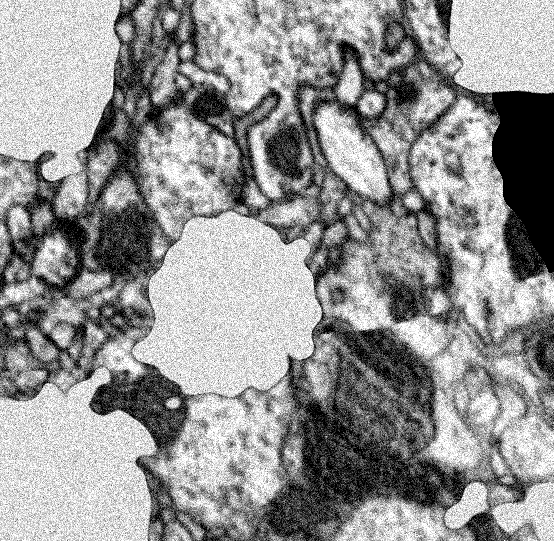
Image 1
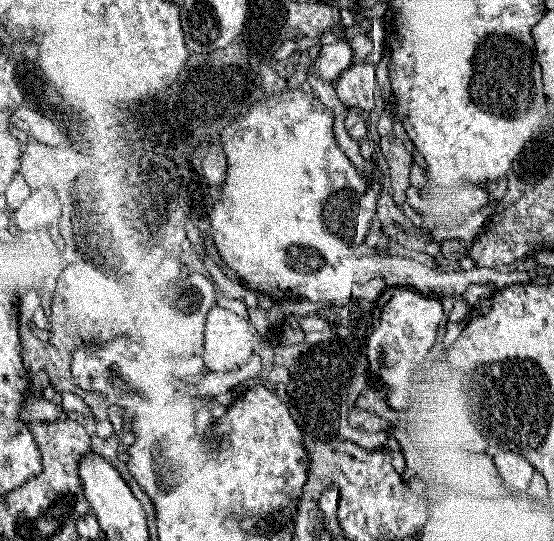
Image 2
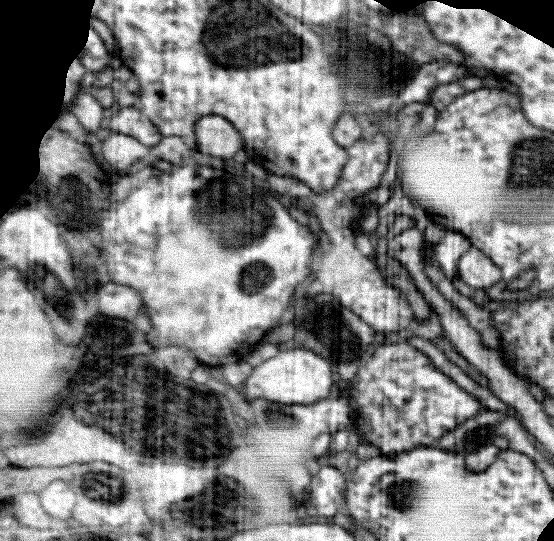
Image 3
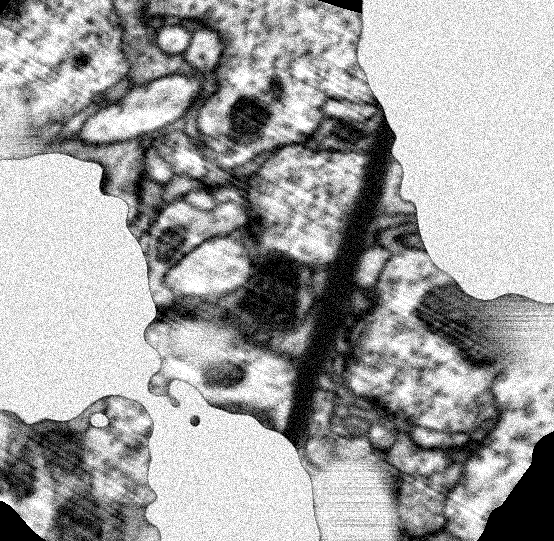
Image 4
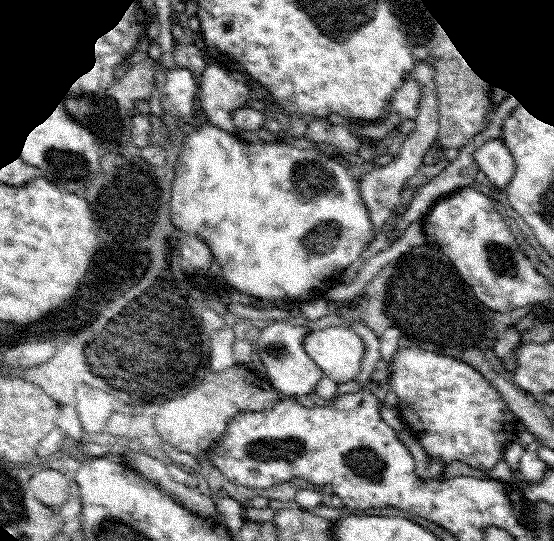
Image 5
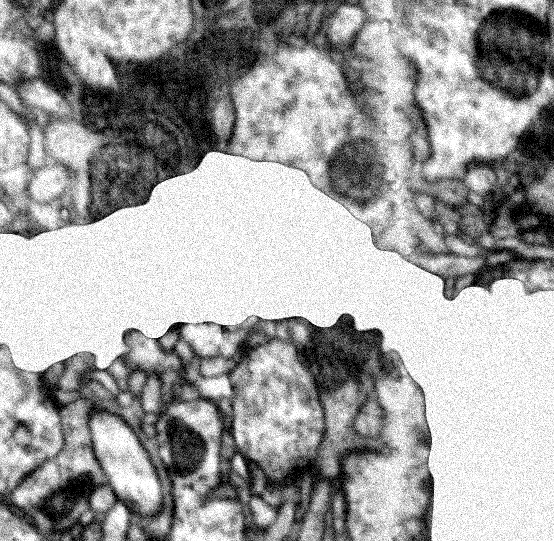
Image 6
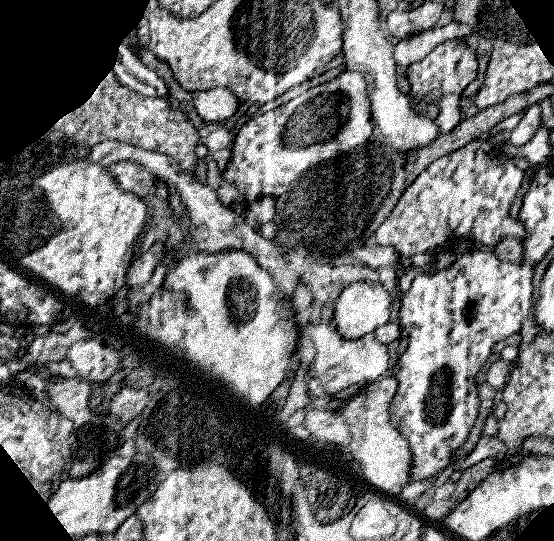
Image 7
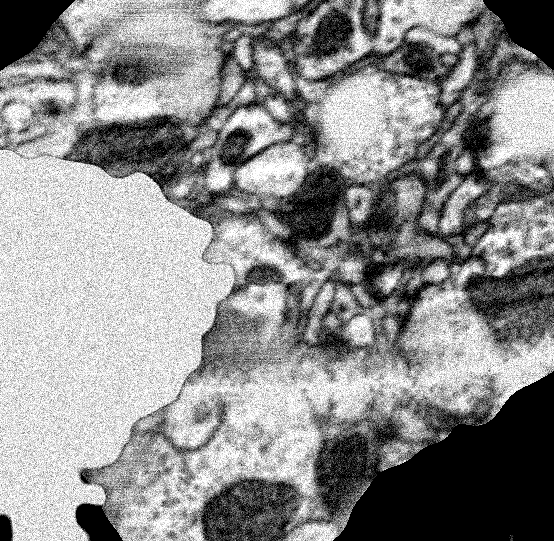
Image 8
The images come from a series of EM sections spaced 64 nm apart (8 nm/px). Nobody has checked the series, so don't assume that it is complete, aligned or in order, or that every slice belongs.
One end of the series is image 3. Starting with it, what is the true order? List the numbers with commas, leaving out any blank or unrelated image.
3, 4, 8, 1, 6, 2, 5, 7

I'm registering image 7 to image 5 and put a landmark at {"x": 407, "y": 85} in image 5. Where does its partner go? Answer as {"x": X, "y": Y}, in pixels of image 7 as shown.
{"x": 120, "y": 174}

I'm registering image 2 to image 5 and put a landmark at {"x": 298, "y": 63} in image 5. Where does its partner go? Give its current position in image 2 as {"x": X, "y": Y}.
{"x": 434, "y": 88}

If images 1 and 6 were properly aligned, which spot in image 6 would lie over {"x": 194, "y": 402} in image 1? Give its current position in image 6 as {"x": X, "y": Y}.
{"x": 316, "y": 171}

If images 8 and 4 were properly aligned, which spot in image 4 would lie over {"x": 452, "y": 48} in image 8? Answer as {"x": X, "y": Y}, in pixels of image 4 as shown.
{"x": 373, "y": 111}

